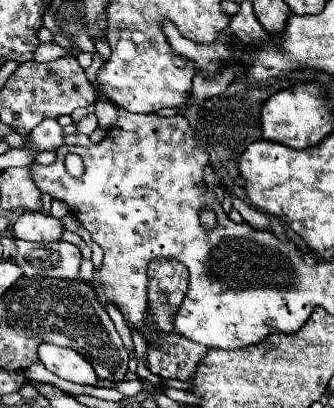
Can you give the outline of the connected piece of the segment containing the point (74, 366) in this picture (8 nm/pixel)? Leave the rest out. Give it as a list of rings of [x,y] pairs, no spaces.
[[[41,343],[41,347],[37,347],[37,355],[39,361],[51,373],[67,381],[81,383],[81,385],[93,385],[97,381],[97,375],[89,365],[89,361],[85,361],[77,351],[69,347],[59,347],[55,343]]]

